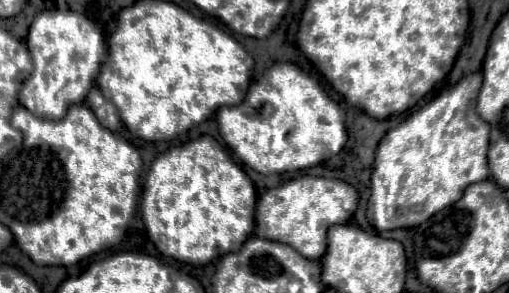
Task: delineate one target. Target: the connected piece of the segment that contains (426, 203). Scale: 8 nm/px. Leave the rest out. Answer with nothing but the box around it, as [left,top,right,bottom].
[367,72,489,230]

